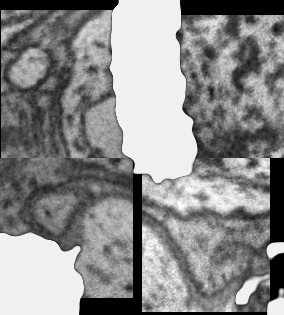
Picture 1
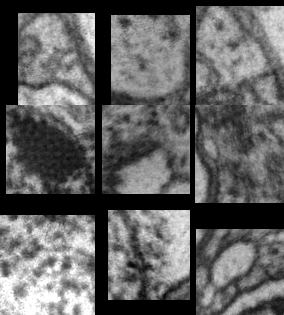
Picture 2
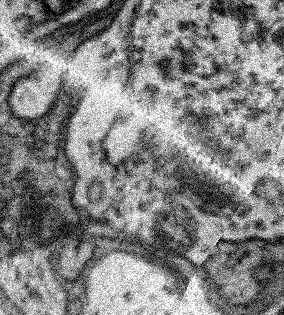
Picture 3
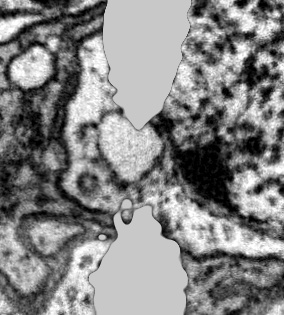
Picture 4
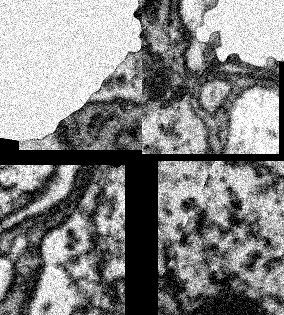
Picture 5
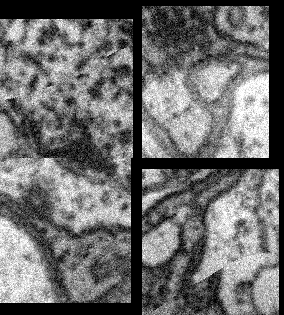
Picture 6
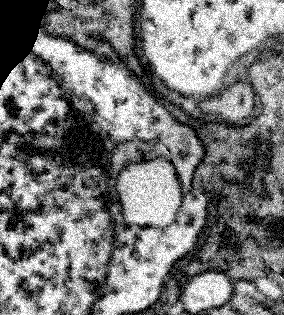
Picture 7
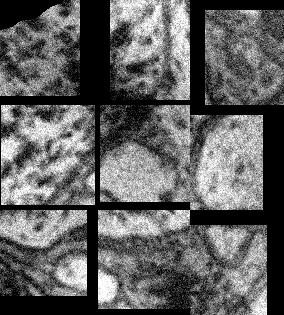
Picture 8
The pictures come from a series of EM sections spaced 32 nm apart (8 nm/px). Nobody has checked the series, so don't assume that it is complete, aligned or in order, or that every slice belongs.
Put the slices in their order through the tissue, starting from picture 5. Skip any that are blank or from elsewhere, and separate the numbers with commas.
5, 3, 2, 6, 4, 7, 1, 8

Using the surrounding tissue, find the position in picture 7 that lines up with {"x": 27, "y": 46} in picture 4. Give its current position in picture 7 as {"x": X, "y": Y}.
{"x": 202, "y": 312}

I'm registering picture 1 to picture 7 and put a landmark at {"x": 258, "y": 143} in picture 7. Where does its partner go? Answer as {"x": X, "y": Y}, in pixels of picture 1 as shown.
{"x": 13, "y": 184}

